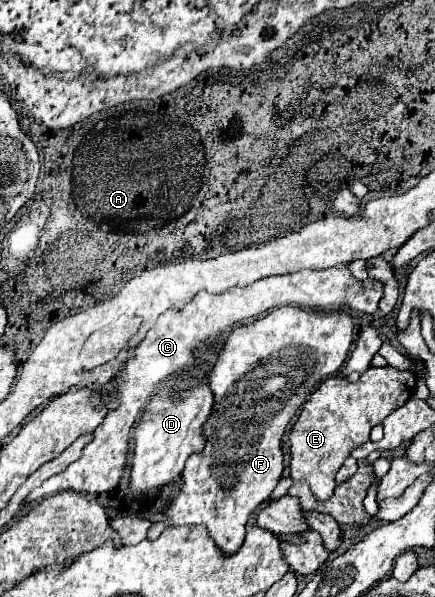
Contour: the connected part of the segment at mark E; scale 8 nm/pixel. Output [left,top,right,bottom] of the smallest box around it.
[290,366,416,500]

